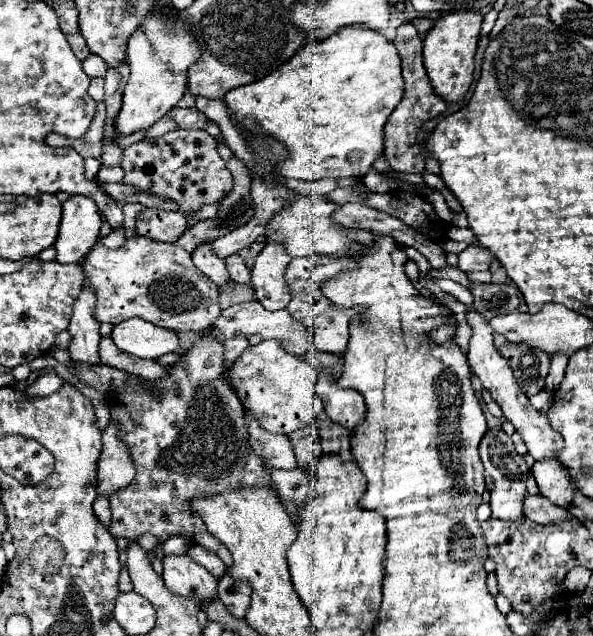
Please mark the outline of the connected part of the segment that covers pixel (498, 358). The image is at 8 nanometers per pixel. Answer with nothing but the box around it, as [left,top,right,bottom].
[465,307,563,461]

